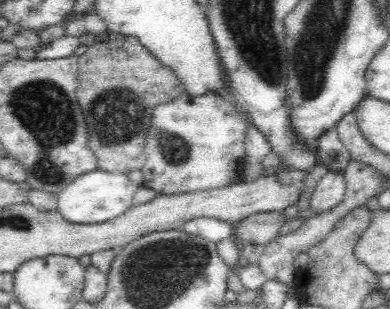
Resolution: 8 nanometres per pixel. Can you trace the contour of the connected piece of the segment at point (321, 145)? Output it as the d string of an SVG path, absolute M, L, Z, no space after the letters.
M336 127L319 135L314 150L319 162L327 166L328 170L342 171L352 159L338 137Z

